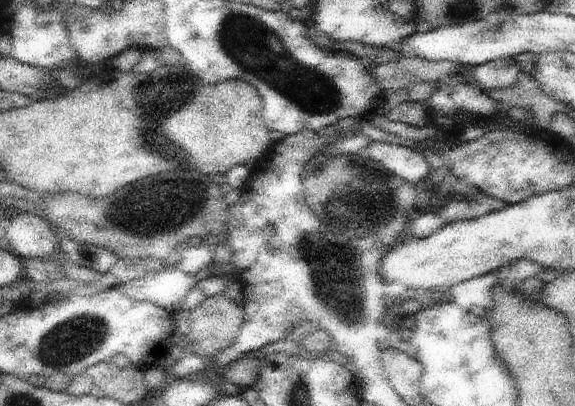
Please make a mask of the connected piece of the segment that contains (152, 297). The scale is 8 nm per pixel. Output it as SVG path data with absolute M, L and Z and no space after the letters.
M174 265L166 266L163 270L153 276L134 279L133 281L126 280L124 282L119 282L119 284L115 285L114 288L133 299L153 302L155 305L167 309L167 311L170 311L174 316L176 316L176 314L182 310L188 293L191 289L196 287L196 285L199 286L199 281L197 281L195 274L187 272L180 266Z

